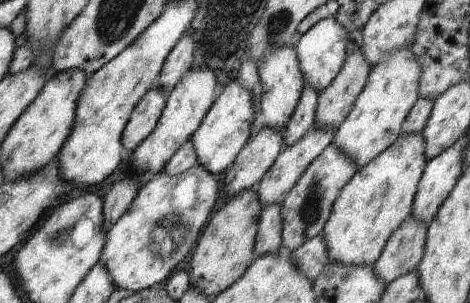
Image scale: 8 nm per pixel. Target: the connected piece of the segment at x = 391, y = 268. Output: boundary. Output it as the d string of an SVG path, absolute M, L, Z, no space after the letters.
M409 215L393 232L372 266L373 272L385 286L416 270L424 253L427 229L425 223Z

